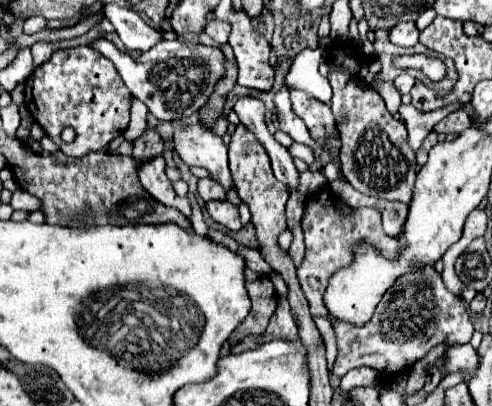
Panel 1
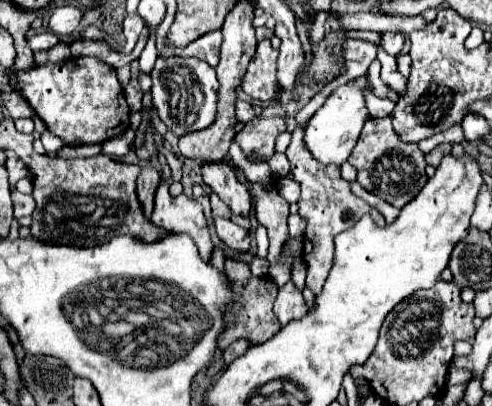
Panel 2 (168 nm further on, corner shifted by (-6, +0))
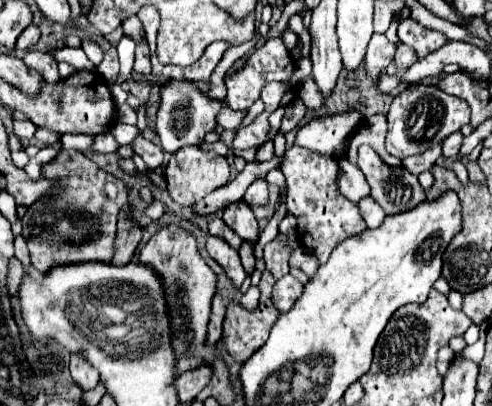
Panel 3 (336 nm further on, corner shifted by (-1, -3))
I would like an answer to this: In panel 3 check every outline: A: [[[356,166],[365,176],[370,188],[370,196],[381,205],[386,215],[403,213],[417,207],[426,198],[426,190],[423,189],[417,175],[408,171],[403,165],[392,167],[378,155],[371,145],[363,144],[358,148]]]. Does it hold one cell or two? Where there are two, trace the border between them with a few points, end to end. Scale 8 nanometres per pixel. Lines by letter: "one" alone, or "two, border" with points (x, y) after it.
A: one

